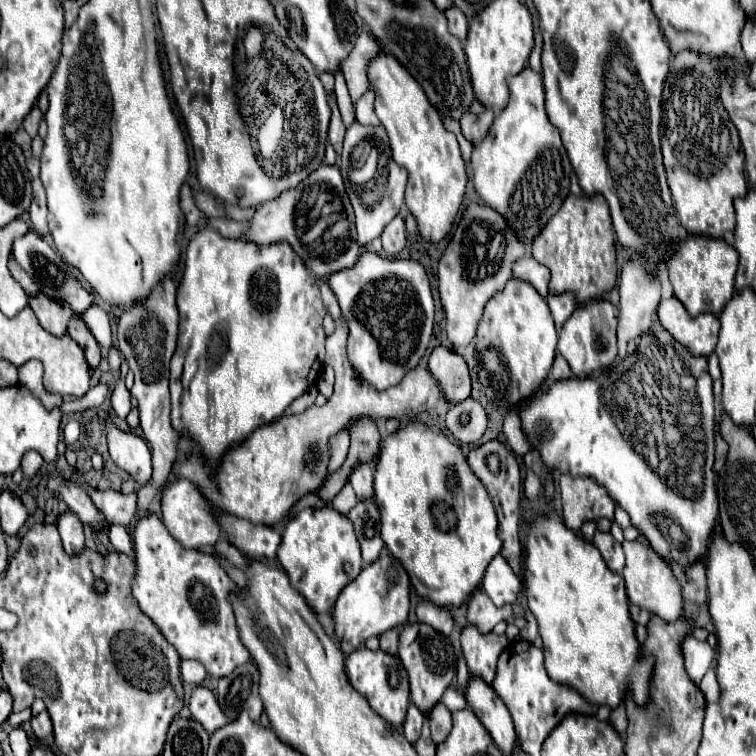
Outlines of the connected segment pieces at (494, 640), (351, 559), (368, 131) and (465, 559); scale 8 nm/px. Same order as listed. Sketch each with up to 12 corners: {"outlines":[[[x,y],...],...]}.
{"outlines":[[[466,626],[460,636],[472,676],[492,684],[506,636],[478,634]],[[306,508],[278,560],[316,614],[362,570],[352,522]],[[346,130],[340,170],[366,246],[402,212],[386,130]],[[406,422],[380,444],[382,540],[416,592],[460,606],[500,552],[460,446]]]}

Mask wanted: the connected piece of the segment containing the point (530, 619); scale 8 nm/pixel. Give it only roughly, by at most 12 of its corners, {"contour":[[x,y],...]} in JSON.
{"contour":[[524,607],[527,625],[520,631],[532,643],[538,636],[538,624],[530,610]]}

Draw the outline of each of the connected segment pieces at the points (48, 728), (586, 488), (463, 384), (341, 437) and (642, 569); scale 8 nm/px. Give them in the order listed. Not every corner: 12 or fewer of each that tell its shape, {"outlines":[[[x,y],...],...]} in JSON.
{"outlines":[[[46,712],[30,720],[38,738],[54,734],[50,716]],[[560,476],[562,516],[586,520],[614,519],[614,501],[592,478]],[[434,348],[428,368],[448,402],[470,396],[472,380],[464,358]],[[348,429],[330,438],[328,472],[336,472],[350,446]],[[624,542],[628,600],[666,622],[682,614],[670,564]]]}

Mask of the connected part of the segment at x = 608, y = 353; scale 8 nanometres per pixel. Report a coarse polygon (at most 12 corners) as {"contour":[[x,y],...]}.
{"contour":[[602,298],[580,304],[558,350],[576,376],[616,360],[618,310]]}

